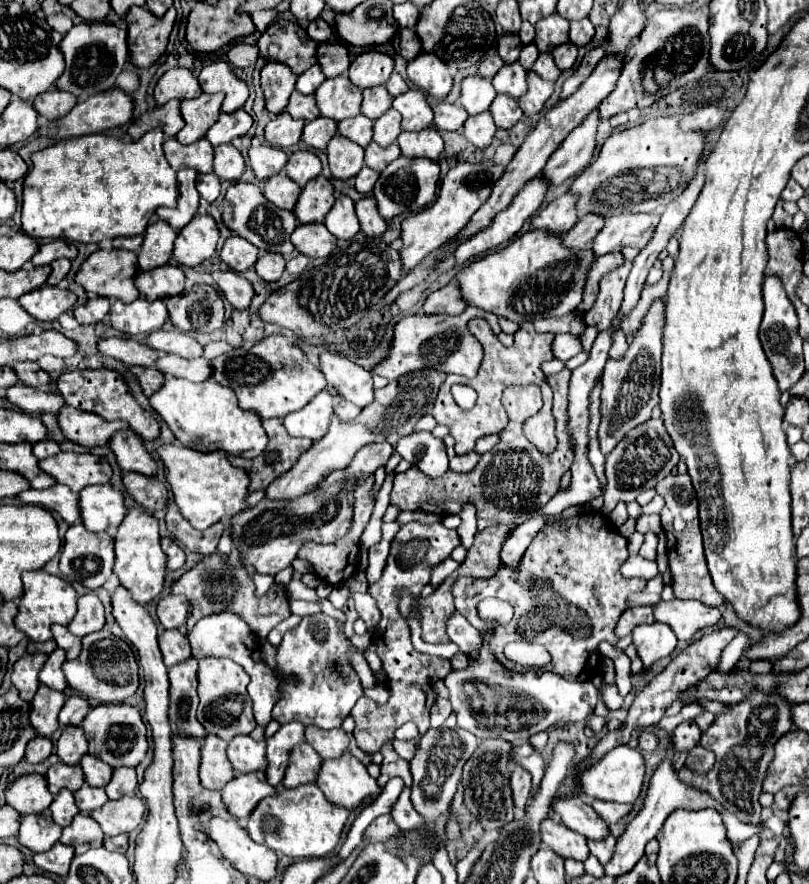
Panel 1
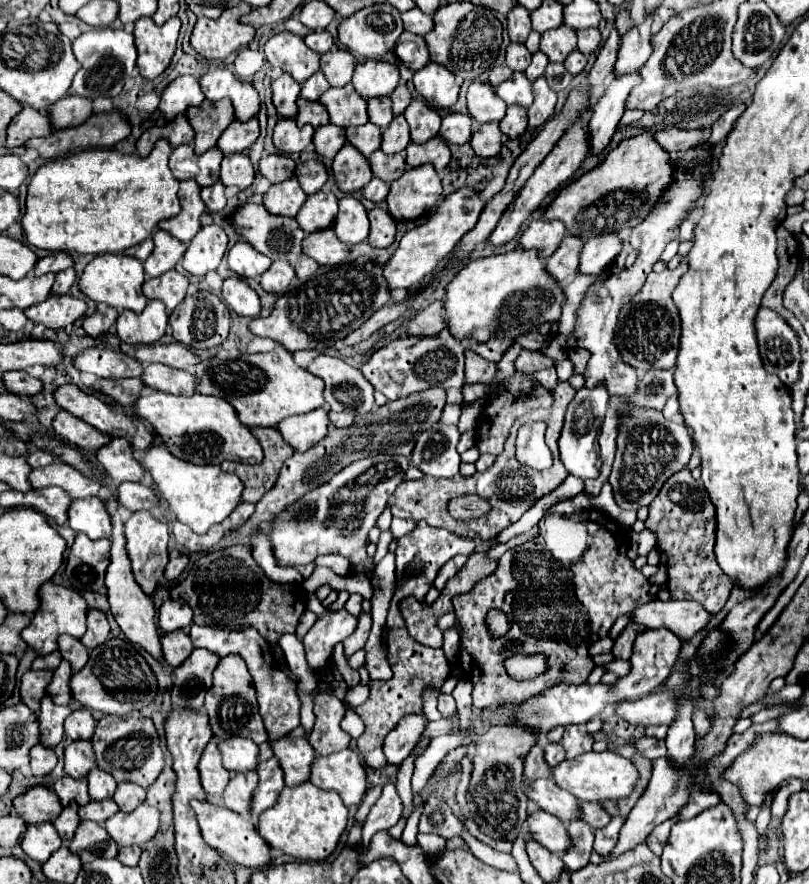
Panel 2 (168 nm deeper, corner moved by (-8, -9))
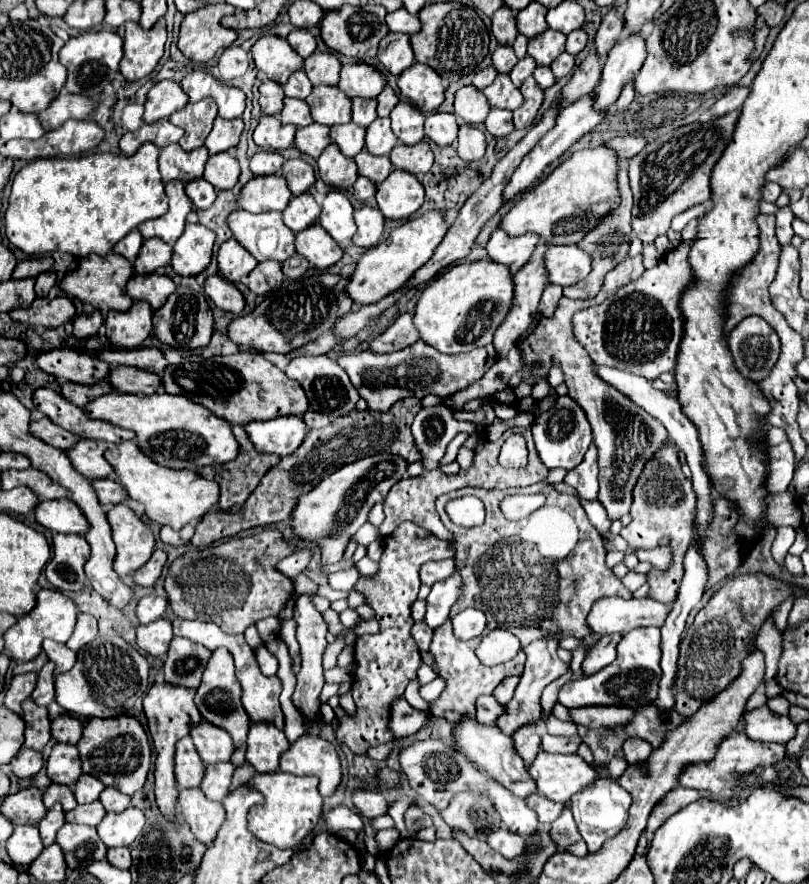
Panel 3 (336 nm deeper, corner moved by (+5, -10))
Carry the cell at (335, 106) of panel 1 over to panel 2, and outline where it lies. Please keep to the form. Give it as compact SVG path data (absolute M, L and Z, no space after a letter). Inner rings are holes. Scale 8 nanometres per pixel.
M353 85L345 87L331 87L321 97L319 103L325 105L331 123L337 127L349 127L349 125L363 125L367 123L367 103L359 93L355 93Z

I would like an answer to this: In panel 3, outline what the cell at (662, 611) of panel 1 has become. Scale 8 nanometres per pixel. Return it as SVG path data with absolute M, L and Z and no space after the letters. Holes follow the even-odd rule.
M650 596L638 598L600 598L588 614L588 626L592 634L628 634L640 626L662 626L670 608Z

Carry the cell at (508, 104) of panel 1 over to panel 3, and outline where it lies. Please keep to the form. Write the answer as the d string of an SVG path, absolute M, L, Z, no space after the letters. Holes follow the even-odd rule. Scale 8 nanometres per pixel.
M492 108L486 122L484 122L488 134L500 138L500 136L508 136L514 130L512 124L512 112L510 110L500 110L500 108Z

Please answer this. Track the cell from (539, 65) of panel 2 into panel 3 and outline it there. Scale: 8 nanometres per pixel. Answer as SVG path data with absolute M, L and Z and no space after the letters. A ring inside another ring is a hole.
M524 56L522 60L518 60L518 64L514 66L514 70L510 72L510 78L512 78L512 82L514 82L514 86L522 86L522 82L528 78L528 76L532 76L532 72L534 72L534 68L536 68L536 62L534 62L534 58L530 58L530 56Z

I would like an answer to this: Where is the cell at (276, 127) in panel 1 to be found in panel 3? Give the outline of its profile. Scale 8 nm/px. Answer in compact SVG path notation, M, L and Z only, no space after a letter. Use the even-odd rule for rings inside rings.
M262 116L254 128L254 142L264 150L278 152L292 146L294 134L296 128L290 124L284 126L278 116Z

